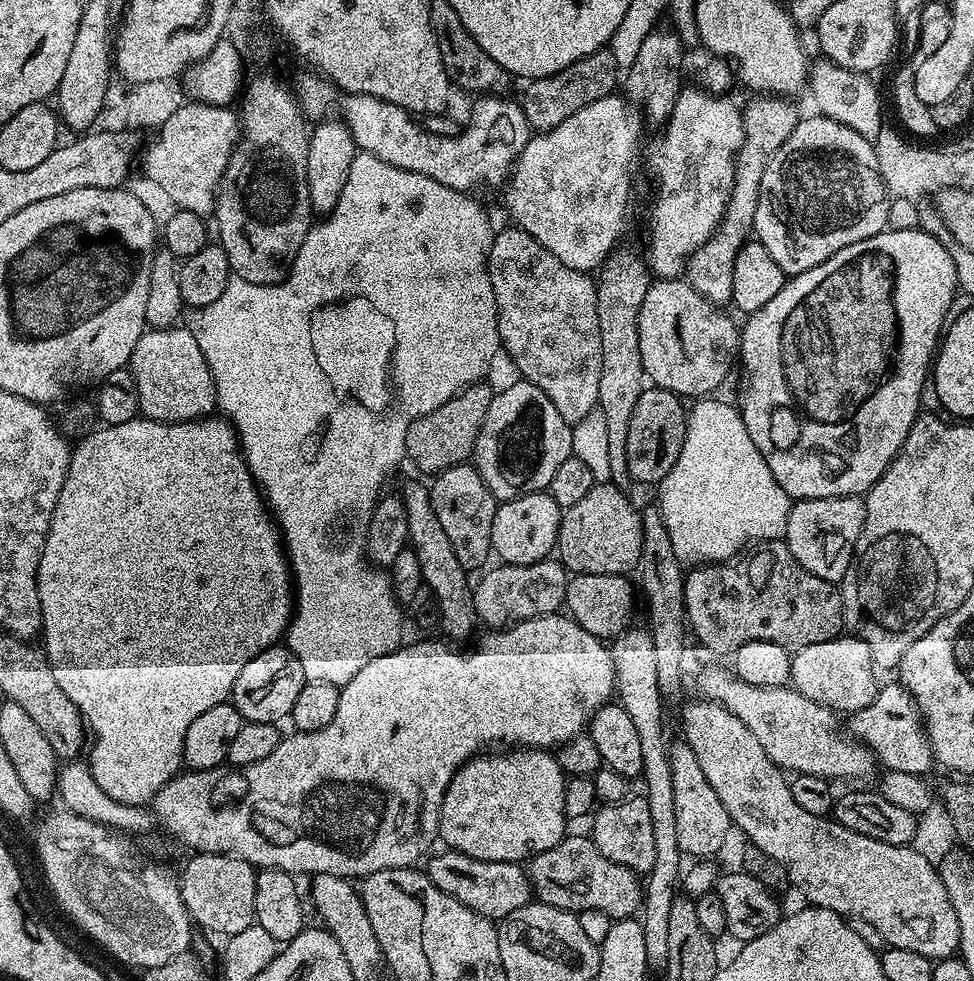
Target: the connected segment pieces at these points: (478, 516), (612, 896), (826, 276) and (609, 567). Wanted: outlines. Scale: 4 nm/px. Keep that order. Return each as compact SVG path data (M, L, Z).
M468 462L455 464L446 470L435 473L433 484L430 484L434 514L442 521L450 542L454 545L454 554L466 570L483 569L489 563L488 556L493 555L492 527L498 501L478 470Z
M565 835L550 850L542 850L537 856L527 861L526 871L532 879L532 891L535 899L542 904L549 904L555 908L561 908L567 912L582 913L586 910L602 910L613 920L626 920L637 915L642 904L642 880L637 872L626 866L618 866L618 862L610 862L600 851L598 846L587 835L572 836Z
M920 228L885 230L874 238L866 238L862 242L854 242L854 246L846 246L846 250L838 250L838 254L802 274L785 279L782 290L778 290L778 294L774 294L774 298L770 298L770 302L766 302L762 310L751 313L745 319L748 321L742 324L738 353L739 367L744 367L744 381L740 384L740 400L738 399L740 417L742 422L746 422L746 430L754 446L758 446L762 458L766 458L766 466L770 466L774 482L778 482L778 486L786 490L789 498L797 501L835 496L863 497L872 489L874 482L882 478L882 474L906 442L910 426L914 426L917 416L921 415L921 401L925 395L924 380L926 384L946 321L953 311L952 299L955 296L958 296L958 285L954 258L950 258L946 246L942 246L938 238L930 238L930 234Z
M611 482L595 483L588 494L563 509L560 518L558 559L569 573L622 576L637 567L642 554L641 509L628 501L627 491Z

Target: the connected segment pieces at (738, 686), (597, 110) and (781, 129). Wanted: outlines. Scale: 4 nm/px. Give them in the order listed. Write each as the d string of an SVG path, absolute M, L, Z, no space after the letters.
M727 667L724 668L702 669L696 676L696 688L700 691L697 693L742 718L742 722L750 726L750 734L758 738L762 750L766 750L766 754L770 754L785 773L814 774L829 782L837 782L864 780L878 768L878 761L871 750L845 731L841 717L832 709L810 702L810 698L791 686L750 686L750 682L736 679Z
M613 94L598 98L590 106L582 106L578 114L570 114L554 130L533 135L522 154L518 154L502 188L504 208L512 215L511 223L546 246L570 270L591 273L599 269L604 259L616 251L628 228L628 199L632 196L632 175L640 160L640 135L644 128L640 109L623 95Z
M760 94L748 105L743 105L744 145L736 151L736 177L728 205L724 211L716 232L685 264L683 275L688 284L698 294L702 294L717 306L724 306L731 301L734 290L734 258L738 258L738 250L753 235L754 210L758 206L758 190L762 182L762 174L770 162L770 158L790 138L798 119L796 108L791 99Z

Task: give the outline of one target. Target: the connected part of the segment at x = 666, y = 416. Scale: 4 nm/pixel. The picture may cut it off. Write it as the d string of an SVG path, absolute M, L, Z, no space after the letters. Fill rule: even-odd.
M645 387L634 406L626 439L626 463L636 484L656 486L670 474L682 450L687 421L686 404L681 397L665 388Z

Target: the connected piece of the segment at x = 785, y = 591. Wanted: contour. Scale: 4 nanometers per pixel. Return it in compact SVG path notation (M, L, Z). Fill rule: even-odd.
M778 550L778 564L770 582L768 600L760 596L752 600L752 588L750 592L748 588L747 554L724 563L701 564L685 575L686 624L702 647L731 654L738 646L746 646L746 642L774 642L795 650L814 646L816 642L830 642L845 631L839 587L807 572L791 554L786 554L786 550Z

